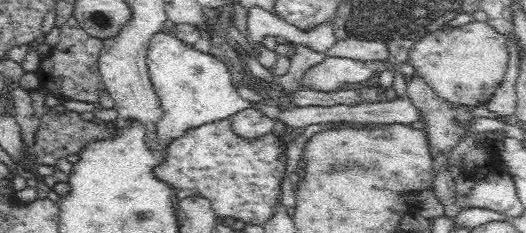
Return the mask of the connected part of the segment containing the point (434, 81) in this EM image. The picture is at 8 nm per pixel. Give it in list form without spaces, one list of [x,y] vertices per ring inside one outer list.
[[[473,20],[461,26],[443,27],[414,41],[407,63],[424,78],[438,97],[451,103],[480,107],[488,104],[492,91],[504,79],[508,67],[507,36],[487,22]]]

